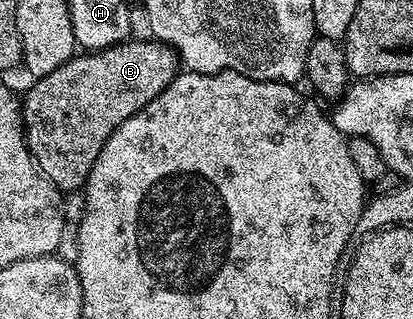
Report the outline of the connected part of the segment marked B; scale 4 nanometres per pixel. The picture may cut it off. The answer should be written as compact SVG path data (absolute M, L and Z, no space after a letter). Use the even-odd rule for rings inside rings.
M124 40L116 46L103 50L76 53L61 68L49 72L44 78L34 79L21 98L23 108L23 132L27 135L27 146L43 175L60 191L78 191L86 183L89 172L97 160L99 150L113 136L113 132L125 120L129 120L145 104L149 104L167 85L175 79L181 63L179 55L164 42L131 42Z

